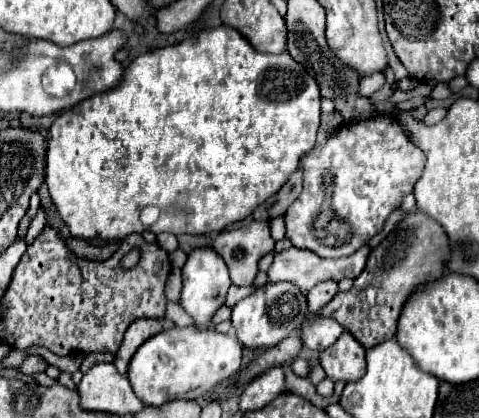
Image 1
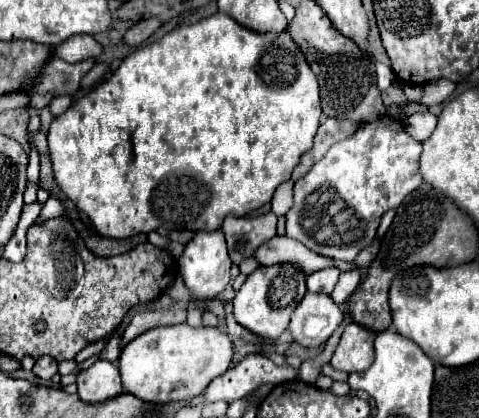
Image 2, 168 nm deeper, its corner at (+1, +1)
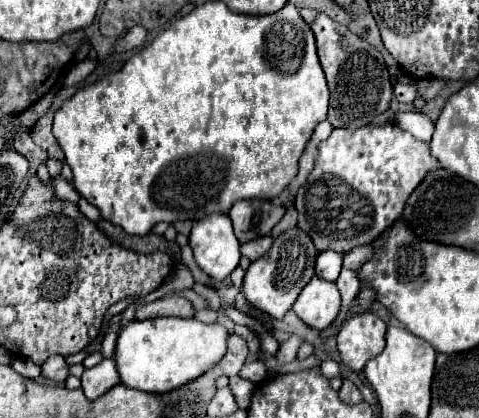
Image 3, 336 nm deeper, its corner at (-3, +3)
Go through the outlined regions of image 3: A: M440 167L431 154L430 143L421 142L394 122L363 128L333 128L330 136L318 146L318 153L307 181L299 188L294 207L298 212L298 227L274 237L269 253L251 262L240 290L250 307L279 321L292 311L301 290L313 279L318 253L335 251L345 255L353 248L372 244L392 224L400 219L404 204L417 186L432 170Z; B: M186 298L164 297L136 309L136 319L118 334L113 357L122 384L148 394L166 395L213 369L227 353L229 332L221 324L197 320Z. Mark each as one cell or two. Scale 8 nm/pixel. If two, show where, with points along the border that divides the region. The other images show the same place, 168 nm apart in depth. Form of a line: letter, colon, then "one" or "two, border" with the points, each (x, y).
A: two, border (297, 227), (310, 238), (318, 252)
B: two, border (193, 317), (159, 316), (149, 319), (136, 319)

